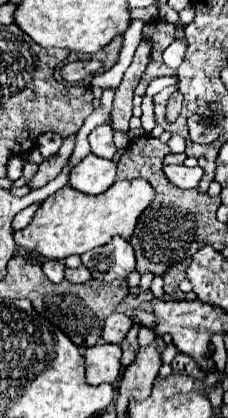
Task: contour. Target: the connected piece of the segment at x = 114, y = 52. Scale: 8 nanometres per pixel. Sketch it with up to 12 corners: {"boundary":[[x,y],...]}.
{"boundary":[[122,34],[114,38],[100,52],[92,54],[104,64],[104,70],[110,70],[122,48]]}

